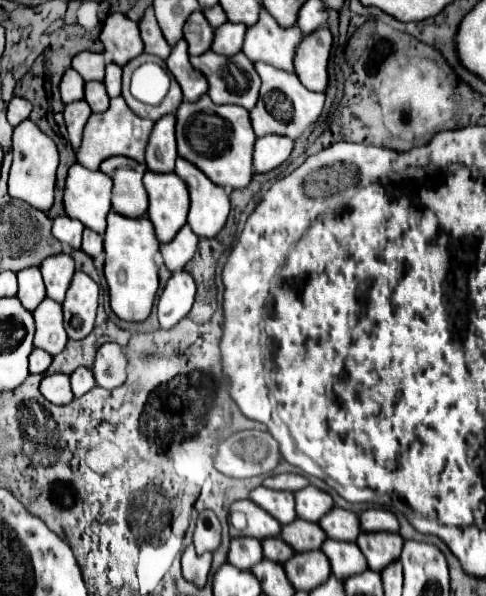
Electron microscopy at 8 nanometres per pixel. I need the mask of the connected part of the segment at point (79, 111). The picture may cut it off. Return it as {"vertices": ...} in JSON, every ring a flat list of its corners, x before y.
{"vertices":[[75,101,65,105,65,123,69,131,69,141,73,145,73,151,79,149,81,137,83,137,83,127,87,123,87,115,91,115,91,107,85,101]]}

